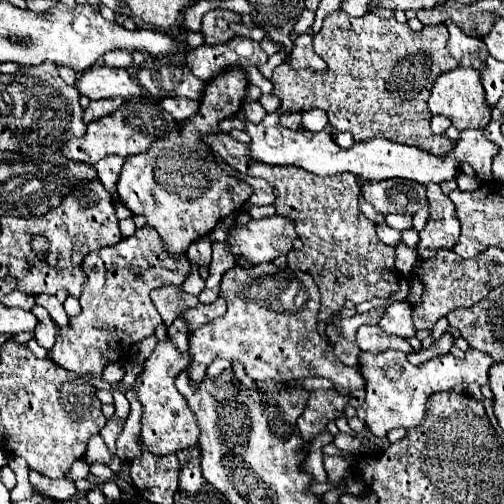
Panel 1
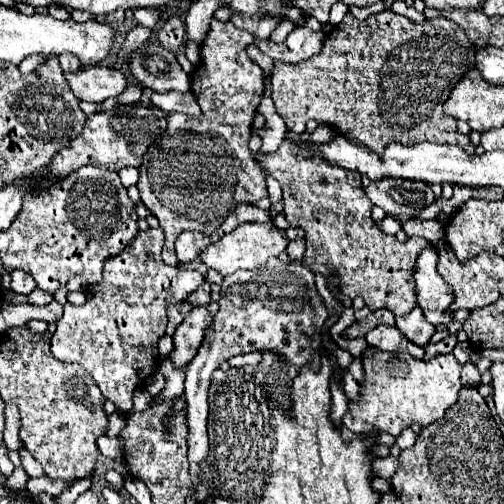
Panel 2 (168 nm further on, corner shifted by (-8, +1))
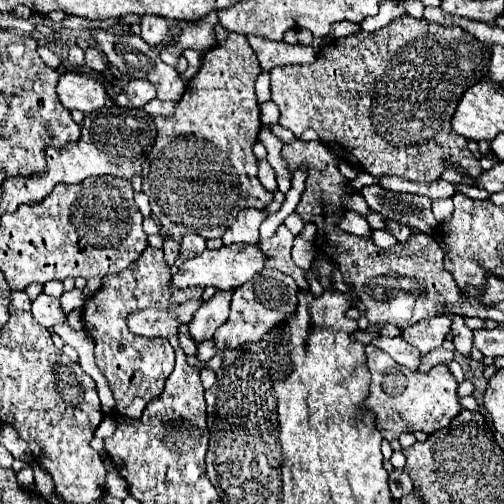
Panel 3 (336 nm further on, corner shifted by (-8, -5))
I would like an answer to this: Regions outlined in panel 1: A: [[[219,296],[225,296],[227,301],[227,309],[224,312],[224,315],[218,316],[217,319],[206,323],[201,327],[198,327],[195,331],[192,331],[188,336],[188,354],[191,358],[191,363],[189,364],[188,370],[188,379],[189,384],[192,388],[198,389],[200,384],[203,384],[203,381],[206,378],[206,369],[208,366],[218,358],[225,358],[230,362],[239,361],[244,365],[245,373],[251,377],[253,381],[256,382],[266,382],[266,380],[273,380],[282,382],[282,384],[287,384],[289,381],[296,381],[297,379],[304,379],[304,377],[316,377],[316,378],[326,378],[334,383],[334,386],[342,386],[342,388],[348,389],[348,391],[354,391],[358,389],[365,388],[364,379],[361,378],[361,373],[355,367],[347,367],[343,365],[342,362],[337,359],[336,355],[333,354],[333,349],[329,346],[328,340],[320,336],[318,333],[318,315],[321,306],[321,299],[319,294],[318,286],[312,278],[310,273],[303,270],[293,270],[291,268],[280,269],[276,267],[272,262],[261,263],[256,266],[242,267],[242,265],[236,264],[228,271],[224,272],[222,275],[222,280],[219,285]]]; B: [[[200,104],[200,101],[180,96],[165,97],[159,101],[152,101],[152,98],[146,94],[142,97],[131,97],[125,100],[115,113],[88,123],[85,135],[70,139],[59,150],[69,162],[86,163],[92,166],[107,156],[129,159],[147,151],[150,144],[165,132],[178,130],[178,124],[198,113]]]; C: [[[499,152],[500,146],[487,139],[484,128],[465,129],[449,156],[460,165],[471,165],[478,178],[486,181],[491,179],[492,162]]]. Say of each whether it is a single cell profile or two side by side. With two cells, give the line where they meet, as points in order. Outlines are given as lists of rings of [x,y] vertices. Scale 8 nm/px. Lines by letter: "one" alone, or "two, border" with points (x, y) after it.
A: one
B: two, border (159, 101), (159, 105), (179, 123)
C: one

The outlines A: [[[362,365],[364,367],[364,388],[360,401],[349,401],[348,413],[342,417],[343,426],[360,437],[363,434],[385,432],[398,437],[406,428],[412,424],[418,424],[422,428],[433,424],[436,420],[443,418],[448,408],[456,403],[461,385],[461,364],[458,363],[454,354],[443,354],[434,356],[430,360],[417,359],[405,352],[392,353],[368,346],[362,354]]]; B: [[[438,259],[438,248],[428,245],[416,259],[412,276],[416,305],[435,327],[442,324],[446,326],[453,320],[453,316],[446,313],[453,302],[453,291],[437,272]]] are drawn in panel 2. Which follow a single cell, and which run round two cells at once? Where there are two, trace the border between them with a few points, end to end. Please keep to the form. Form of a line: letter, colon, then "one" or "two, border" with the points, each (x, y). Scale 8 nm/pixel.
A: one
B: one

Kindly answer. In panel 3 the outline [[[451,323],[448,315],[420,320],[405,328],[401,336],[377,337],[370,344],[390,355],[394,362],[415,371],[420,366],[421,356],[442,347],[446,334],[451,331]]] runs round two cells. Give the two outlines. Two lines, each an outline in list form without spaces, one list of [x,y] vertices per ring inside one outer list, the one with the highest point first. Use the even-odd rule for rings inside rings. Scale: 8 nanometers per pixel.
[[[447,316],[432,317],[420,320],[408,326],[401,333],[401,337],[425,356],[432,350],[442,347],[446,334],[451,331],[452,320]]]
[[[400,335],[393,338],[377,337],[370,344],[390,355],[394,362],[405,366],[409,370],[418,370],[420,366],[420,351],[417,351],[416,348],[413,348],[412,345],[405,342]]]

